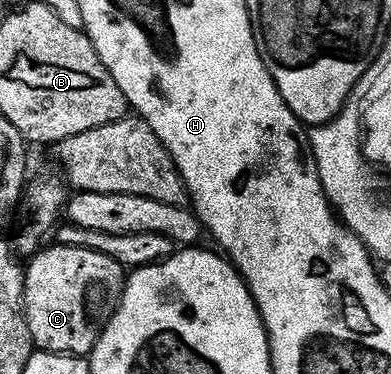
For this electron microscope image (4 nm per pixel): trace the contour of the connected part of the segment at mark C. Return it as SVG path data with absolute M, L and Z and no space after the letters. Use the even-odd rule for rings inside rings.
M50 243L41 249L34 256L28 257L27 263L24 265L25 270L25 321L27 322L27 330L31 334L34 345L42 352L58 352L64 356L83 356L88 357L93 351L95 342L101 336L105 324L113 317L113 311L117 308L117 304L121 301L121 291L125 288L126 269L115 258L111 258L102 252L96 252L90 248L83 248L75 244L58 244Z

